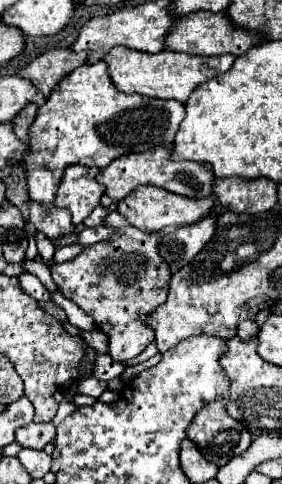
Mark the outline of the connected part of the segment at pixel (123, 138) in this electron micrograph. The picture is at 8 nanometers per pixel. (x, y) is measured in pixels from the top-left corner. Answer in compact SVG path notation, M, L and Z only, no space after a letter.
M103 60L91 66L79 66L59 82L59 88L55 86L51 90L29 126L29 148L21 160L27 174L29 196L51 206L55 188L71 164L105 168L111 160L129 152L143 152L155 146L171 148L183 116L185 106L177 100L153 100L135 94L123 96L123 92L111 84Z

